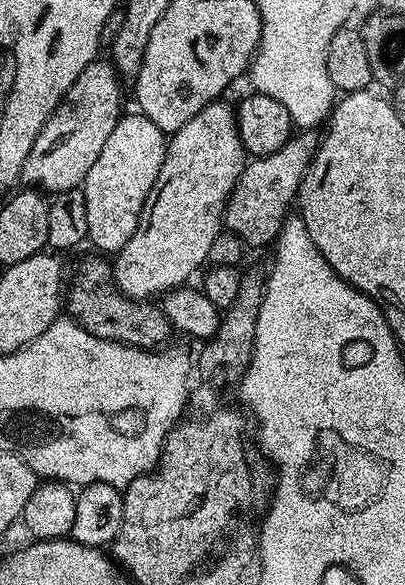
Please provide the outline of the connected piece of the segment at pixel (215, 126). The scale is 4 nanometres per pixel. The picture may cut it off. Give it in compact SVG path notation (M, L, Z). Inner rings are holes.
M225 102L209 104L203 110L199 110L199 114L195 114L195 118L191 118L191 122L187 122L179 131L172 133L167 140L163 166L159 170L159 178L155 178L155 186L151 186L151 194L147 194L147 202L141 211L139 226L135 230L135 234L131 234L131 239L127 241L127 246L123 246L123 250L116 252L115 259L112 261L113 281L117 284L117 289L125 296L130 296L133 300L152 301L154 298L164 296L172 288L182 287L186 282L192 281L189 279L197 271L199 271L198 273L202 271L201 263L204 265L209 259L211 242L215 242L215 238L223 231L223 217L225 215L225 207L228 205L229 195L232 194L232 188L235 186L240 172L244 170L246 163L247 153L237 129L237 113L232 107L228 108Z

